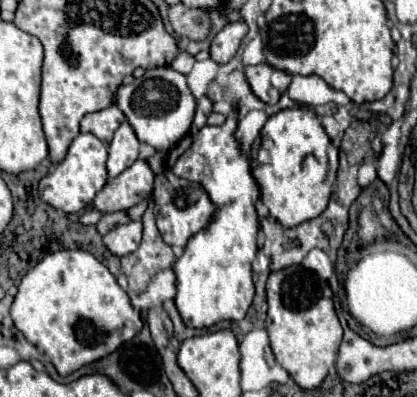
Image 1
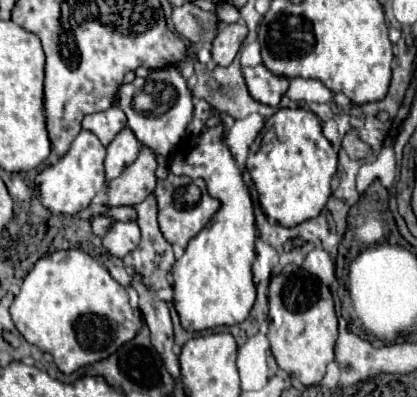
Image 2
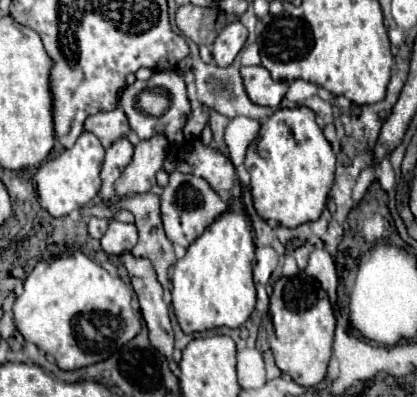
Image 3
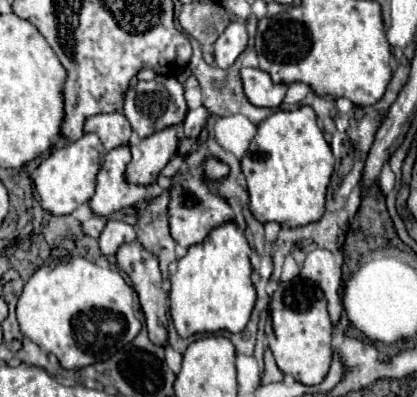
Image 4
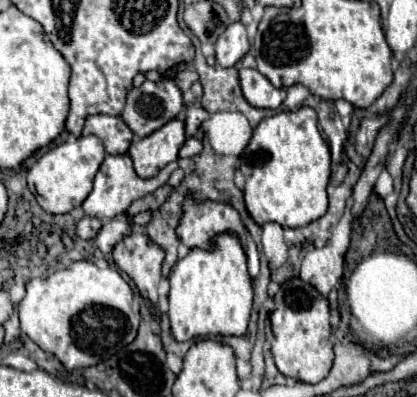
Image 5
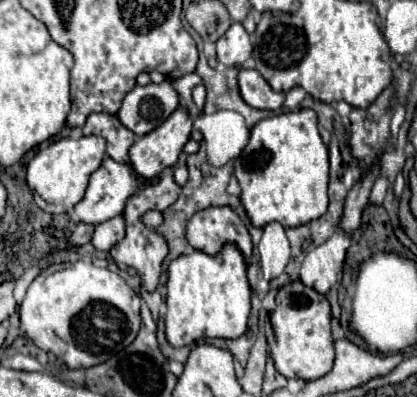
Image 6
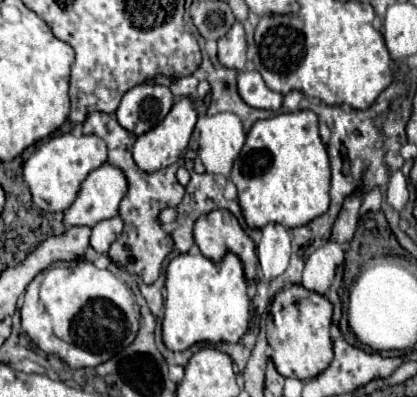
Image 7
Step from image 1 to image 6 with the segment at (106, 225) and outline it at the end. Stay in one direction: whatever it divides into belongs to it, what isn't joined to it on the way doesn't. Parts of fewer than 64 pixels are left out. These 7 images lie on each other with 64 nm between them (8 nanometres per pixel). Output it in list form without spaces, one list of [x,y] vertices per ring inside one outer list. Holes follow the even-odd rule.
[[[76,224],[70,232],[70,244],[72,246],[84,246],[90,242],[92,238],[92,232],[94,232],[94,226],[92,224]]]

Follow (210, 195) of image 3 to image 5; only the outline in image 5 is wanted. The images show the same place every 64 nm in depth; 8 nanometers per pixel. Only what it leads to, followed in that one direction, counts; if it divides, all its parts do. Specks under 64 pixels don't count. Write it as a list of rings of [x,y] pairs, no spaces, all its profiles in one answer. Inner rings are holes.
[[[192,198],[184,200],[184,214],[178,224],[178,236],[188,248],[210,250],[214,238],[220,234],[234,234],[240,238],[246,250],[246,228],[240,214],[230,204],[220,202],[196,202]]]

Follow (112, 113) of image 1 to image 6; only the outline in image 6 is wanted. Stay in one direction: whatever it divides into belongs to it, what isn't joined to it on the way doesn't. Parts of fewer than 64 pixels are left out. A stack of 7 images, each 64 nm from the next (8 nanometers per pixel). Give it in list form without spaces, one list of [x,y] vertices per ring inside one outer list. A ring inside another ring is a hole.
[[[90,114],[84,128],[84,136],[94,134],[106,140],[106,154],[122,164],[130,164],[128,150],[136,140],[136,134],[120,124],[114,114]]]

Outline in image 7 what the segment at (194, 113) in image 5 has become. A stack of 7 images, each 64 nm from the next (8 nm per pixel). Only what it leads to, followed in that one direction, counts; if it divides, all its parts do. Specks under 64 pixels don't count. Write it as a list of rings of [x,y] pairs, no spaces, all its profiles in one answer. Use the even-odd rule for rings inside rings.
[[[194,75],[175,80],[170,90],[175,98],[191,97],[196,93],[199,81]]]

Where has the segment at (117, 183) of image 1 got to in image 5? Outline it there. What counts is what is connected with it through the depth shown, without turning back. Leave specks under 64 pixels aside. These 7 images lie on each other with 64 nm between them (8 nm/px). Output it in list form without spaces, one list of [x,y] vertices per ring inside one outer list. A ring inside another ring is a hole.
[[[172,118],[150,136],[140,138],[128,150],[134,170],[140,178],[156,176],[166,164],[178,160],[178,150],[186,140],[186,124],[182,118]]]

